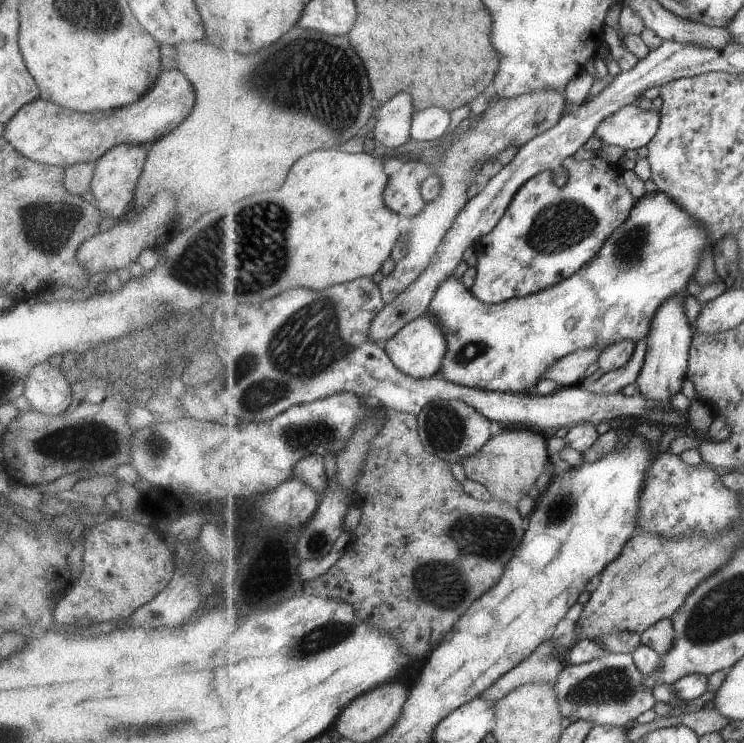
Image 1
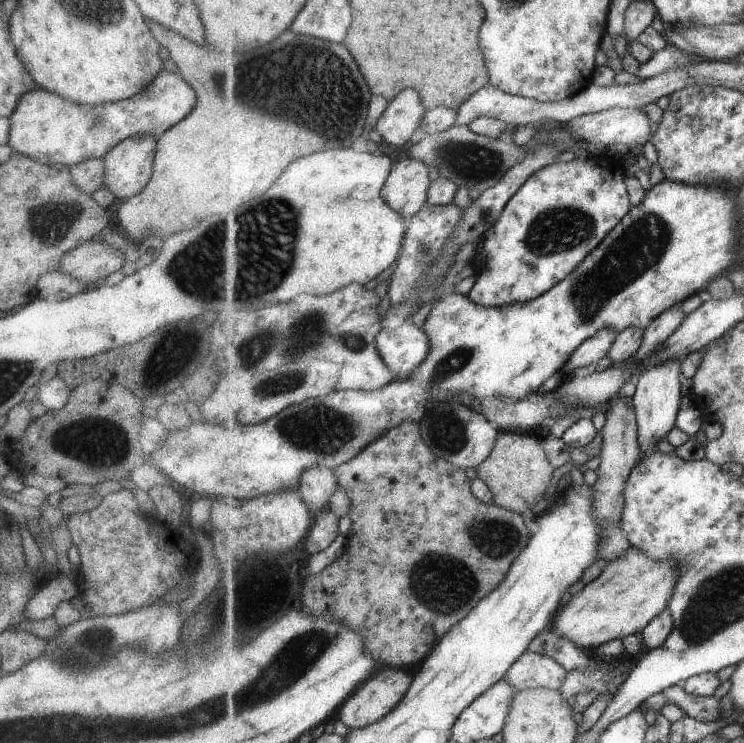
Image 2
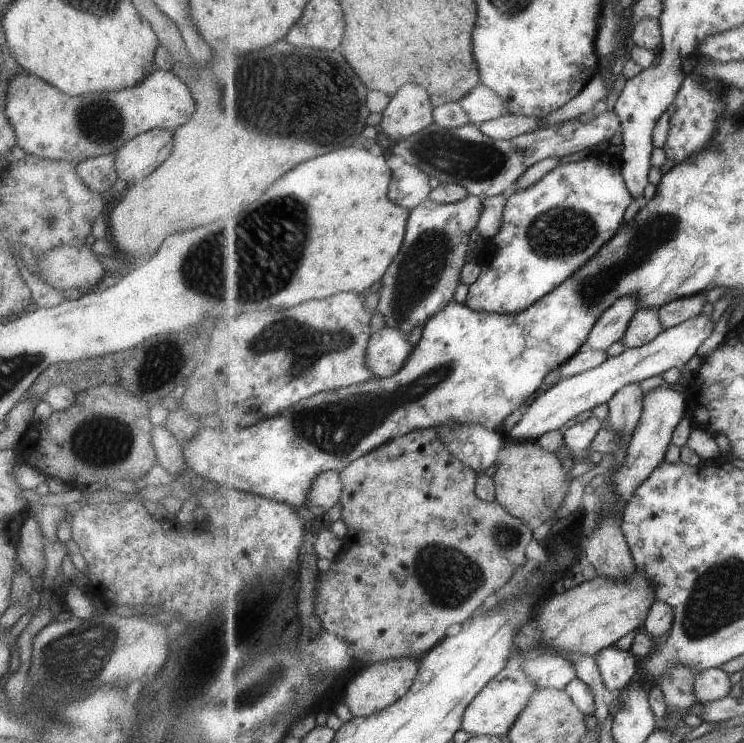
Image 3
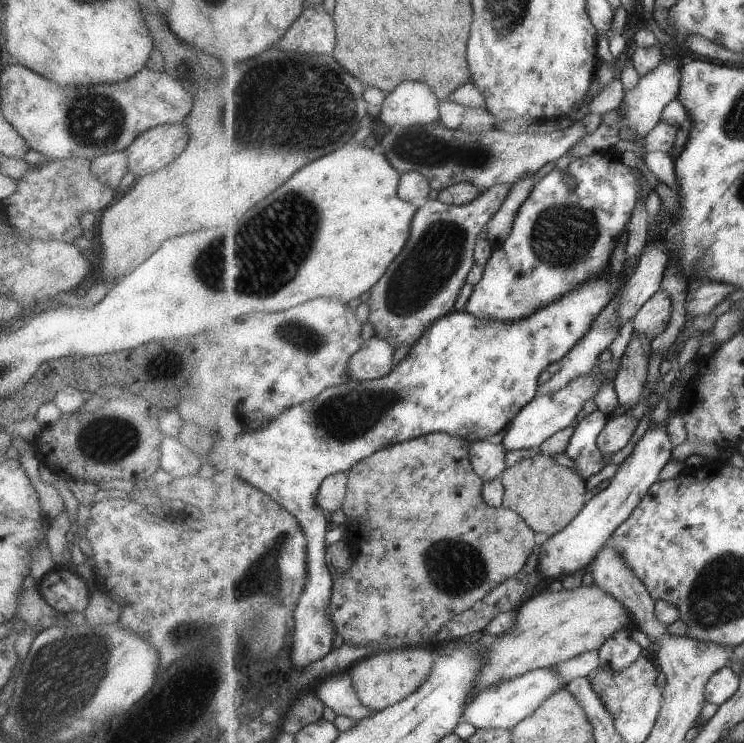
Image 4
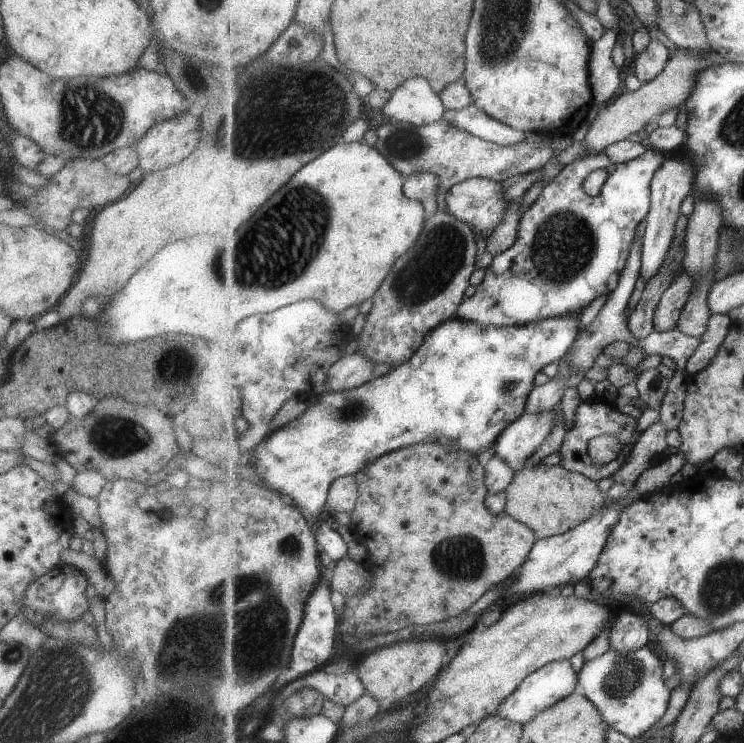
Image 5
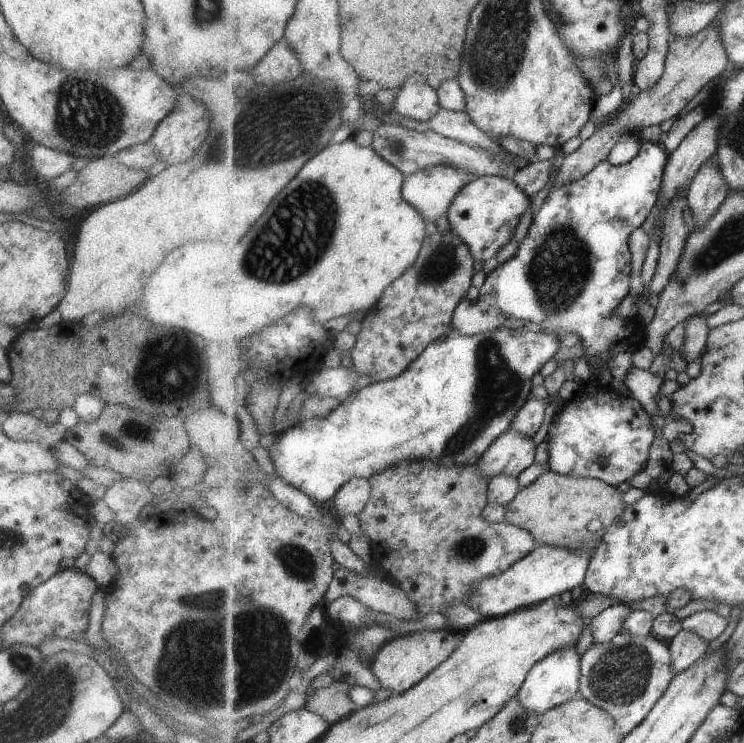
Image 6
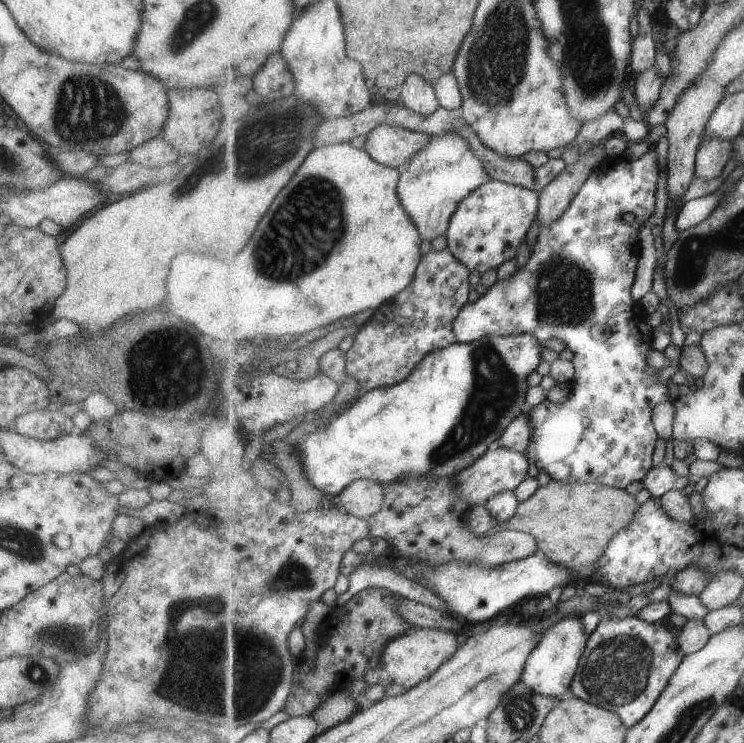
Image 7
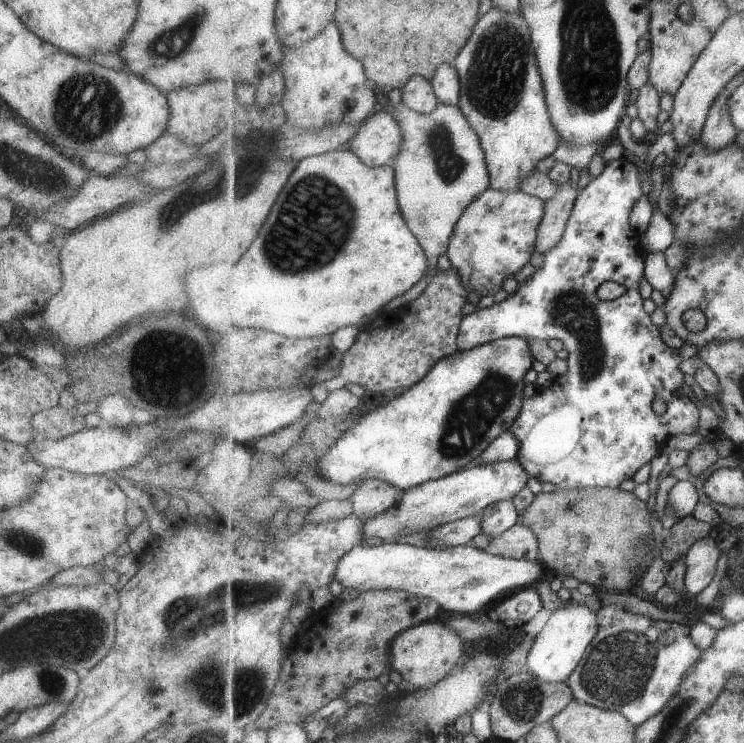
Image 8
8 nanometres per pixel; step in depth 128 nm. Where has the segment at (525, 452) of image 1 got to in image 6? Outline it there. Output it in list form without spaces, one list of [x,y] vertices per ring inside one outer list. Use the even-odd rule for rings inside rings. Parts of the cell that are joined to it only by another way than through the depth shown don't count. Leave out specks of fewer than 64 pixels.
[[[545,471],[537,482],[522,488],[517,498],[507,508],[506,521],[526,528],[536,538],[539,545],[551,545],[569,550],[591,550],[591,556],[609,526],[621,518],[627,510],[623,502],[623,492],[616,486],[596,478],[571,476]]]

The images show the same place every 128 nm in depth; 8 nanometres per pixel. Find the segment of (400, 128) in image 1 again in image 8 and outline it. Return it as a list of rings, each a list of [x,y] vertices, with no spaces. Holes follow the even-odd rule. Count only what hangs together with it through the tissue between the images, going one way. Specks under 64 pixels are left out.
[[[416,75],[403,86],[403,102],[409,108],[423,114],[433,113],[439,104],[432,81]]]

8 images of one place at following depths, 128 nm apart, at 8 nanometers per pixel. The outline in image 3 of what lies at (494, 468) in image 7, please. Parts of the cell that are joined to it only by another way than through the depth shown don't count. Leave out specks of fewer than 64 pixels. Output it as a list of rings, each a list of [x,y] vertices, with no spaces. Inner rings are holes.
[[[701,313],[680,325],[661,332],[655,340],[642,347],[626,349],[616,357],[608,357],[600,365],[578,375],[555,382],[547,391],[537,397],[528,407],[527,412],[510,430],[509,435],[515,440],[538,441],[548,432],[566,428],[581,412],[593,410],[595,406],[608,403],[623,386],[641,382],[645,378],[663,374],[669,368],[686,366],[697,354],[699,345],[703,344],[715,330],[715,320],[711,314]]]

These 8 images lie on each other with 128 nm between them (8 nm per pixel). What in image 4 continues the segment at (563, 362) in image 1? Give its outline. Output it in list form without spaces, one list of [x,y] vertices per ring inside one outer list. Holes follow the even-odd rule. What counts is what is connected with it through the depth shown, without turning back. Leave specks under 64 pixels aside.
[[[650,238],[637,270],[619,298],[619,326],[625,326],[631,318],[634,319],[641,308],[661,290],[661,282],[669,264],[669,254],[669,246],[663,238]]]

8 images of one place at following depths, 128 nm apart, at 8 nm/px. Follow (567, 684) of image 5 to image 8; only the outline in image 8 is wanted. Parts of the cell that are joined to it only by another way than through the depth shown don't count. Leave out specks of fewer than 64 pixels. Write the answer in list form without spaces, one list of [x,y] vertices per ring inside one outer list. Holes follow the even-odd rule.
[[[567,601],[561,610],[553,612],[553,616],[536,637],[527,657],[527,671],[543,682],[568,682],[569,676],[580,665],[585,651],[598,632],[598,611],[589,610],[585,604],[579,602]]]

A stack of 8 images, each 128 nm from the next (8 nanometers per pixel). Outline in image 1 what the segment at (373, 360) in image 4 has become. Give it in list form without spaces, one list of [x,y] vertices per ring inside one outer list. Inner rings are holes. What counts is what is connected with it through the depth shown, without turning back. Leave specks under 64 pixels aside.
[[[429,313],[423,314],[419,318],[412,320],[404,326],[393,338],[387,340],[384,349],[389,354],[389,358],[393,359],[397,368],[421,380],[421,378],[433,378],[439,375],[439,370],[443,366],[445,354],[447,354],[447,336],[445,329],[441,324],[437,324],[435,318],[431,318]]]

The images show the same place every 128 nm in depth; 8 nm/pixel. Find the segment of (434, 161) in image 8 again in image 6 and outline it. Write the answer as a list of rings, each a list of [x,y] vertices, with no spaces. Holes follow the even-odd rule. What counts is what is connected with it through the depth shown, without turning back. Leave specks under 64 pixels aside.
[[[427,166],[415,174],[406,175],[403,198],[413,204],[428,222],[448,214],[449,206],[463,186],[479,176],[453,166]]]

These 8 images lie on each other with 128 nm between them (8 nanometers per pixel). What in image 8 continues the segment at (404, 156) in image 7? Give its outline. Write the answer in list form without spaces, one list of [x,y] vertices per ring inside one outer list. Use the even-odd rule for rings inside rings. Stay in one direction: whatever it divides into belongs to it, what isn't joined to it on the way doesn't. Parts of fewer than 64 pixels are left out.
[[[379,111],[362,123],[359,132],[349,140],[348,150],[370,167],[393,164],[405,144],[400,122],[393,113]]]

